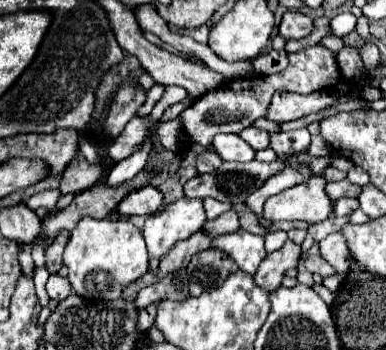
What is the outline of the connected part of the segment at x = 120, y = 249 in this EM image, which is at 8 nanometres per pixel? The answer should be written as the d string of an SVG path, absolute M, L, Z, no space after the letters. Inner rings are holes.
M85 217L71 231L63 253L63 263L69 269L69 283L83 299L119 299L123 289L141 279L149 271L149 255L141 231L129 219L91 219Z

